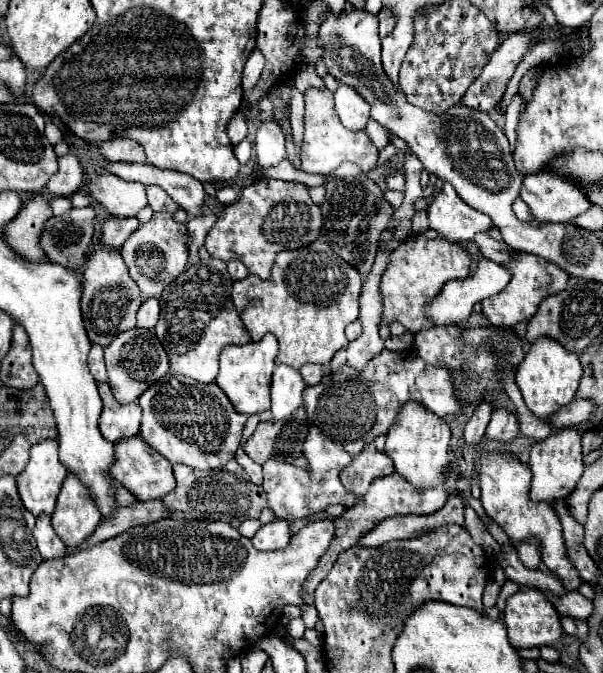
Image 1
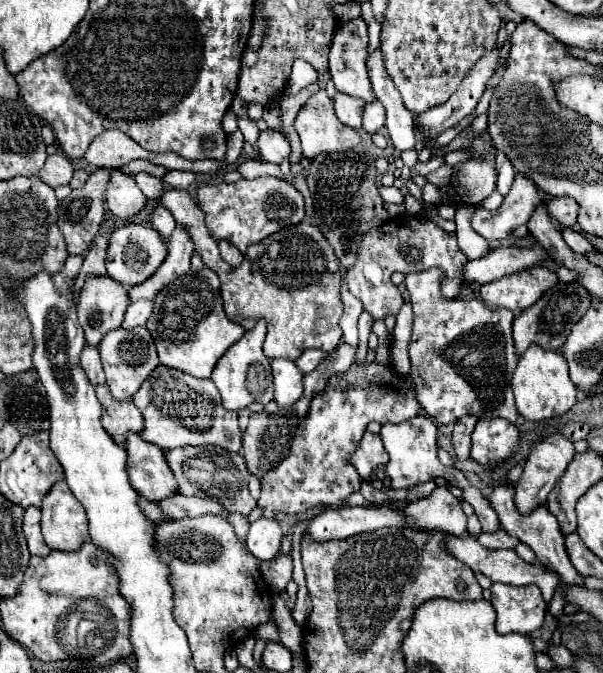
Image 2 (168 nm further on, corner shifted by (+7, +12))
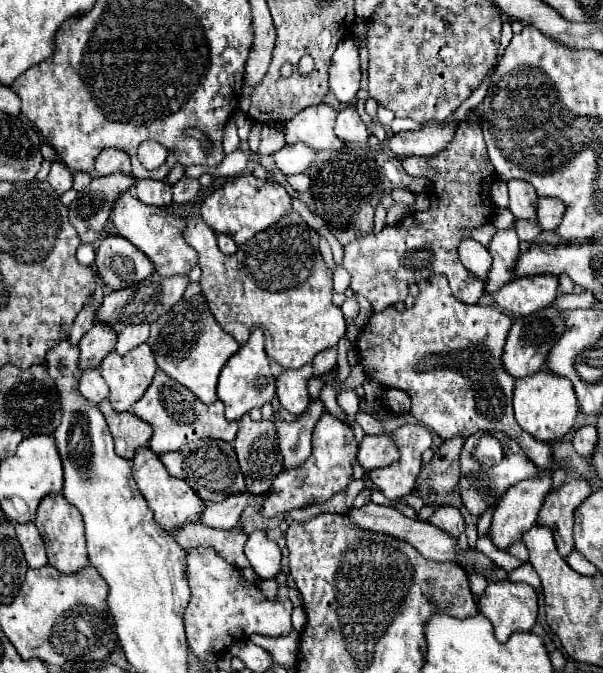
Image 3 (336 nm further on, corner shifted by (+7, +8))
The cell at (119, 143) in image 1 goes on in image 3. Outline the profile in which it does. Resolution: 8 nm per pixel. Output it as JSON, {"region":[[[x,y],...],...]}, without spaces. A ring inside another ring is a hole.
{"region":[[[102,150],[98,160],[96,160],[96,172],[100,176],[106,176],[106,174],[132,174],[132,168],[130,168],[130,158],[126,152],[122,150]]]}

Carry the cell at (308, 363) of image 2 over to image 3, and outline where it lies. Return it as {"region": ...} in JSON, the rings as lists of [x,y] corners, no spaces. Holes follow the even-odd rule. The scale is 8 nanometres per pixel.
{"region":[[[336,348],[322,350],[322,354],[316,354],[312,366],[314,366],[314,376],[330,372],[336,366]]]}

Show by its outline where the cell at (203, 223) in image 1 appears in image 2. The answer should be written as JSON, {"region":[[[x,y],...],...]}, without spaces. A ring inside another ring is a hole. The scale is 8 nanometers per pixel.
{"region":[[[176,224],[172,236],[168,238],[168,256],[162,266],[142,284],[130,288],[130,300],[154,298],[166,284],[170,284],[176,276],[182,276],[190,270],[190,258],[194,254],[194,242],[186,234],[182,224]]]}

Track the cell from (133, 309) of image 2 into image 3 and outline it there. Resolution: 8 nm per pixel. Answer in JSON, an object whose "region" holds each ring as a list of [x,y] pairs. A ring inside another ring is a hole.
{"region":[[[130,324],[118,334],[114,350],[118,354],[128,354],[132,348],[144,344],[148,340],[148,334],[150,334],[150,326],[148,324]]]}

